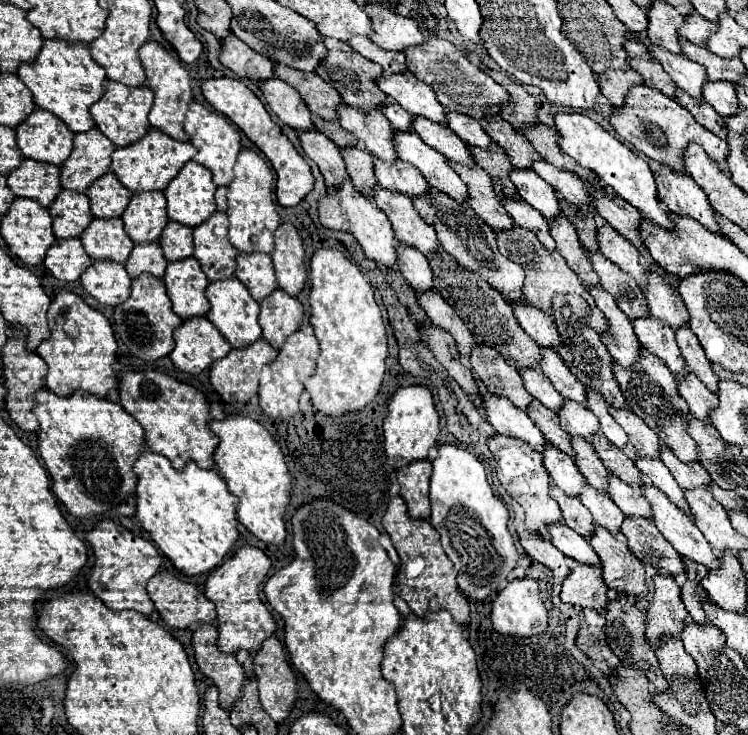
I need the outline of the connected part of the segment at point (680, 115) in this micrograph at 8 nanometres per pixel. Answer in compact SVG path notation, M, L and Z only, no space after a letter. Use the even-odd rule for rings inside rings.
M636 85L628 91L624 105L614 107L614 111L610 113L610 125L622 139L632 143L636 151L644 153L648 159L654 159L662 165L674 167L674 171L682 171L682 151L684 147L688 147L688 143L700 143L716 163L724 163L728 155L726 141L704 131L704 127L700 127L692 113L678 105L674 99L646 85Z

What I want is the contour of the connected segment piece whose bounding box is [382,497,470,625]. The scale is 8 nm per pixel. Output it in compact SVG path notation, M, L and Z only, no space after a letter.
M392 497L388 503L388 509L382 517L382 525L384 525L386 533L390 535L392 545L396 547L396 551L400 555L398 589L400 589L400 597L408 603L412 613L418 617L424 617L432 611L446 609L446 611L450 611L454 623L468 625L470 623L468 599L456 587L456 575L458 573L454 571L452 563L448 561L442 545L440 545L440 535L430 525L430 521L410 519L404 499Z

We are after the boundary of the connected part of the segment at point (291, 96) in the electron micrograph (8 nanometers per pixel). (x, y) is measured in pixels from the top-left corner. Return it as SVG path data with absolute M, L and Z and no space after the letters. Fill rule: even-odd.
M274 77L274 79L266 79L266 81L258 81L258 87L260 87L264 99L268 101L270 109L274 111L274 115L280 117L280 121L284 121L286 125L290 125L296 131L314 129L312 115L310 115L306 103L298 95L298 91L292 89L288 83Z

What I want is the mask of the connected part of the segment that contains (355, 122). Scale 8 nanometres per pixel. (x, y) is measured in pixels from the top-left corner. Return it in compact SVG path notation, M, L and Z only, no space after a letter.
M346 103L338 105L338 119L340 125L354 133L358 139L366 143L366 149L380 157L382 161L396 161L396 151L392 141L392 127L388 119L384 119L382 111L356 111L356 107L348 107Z

